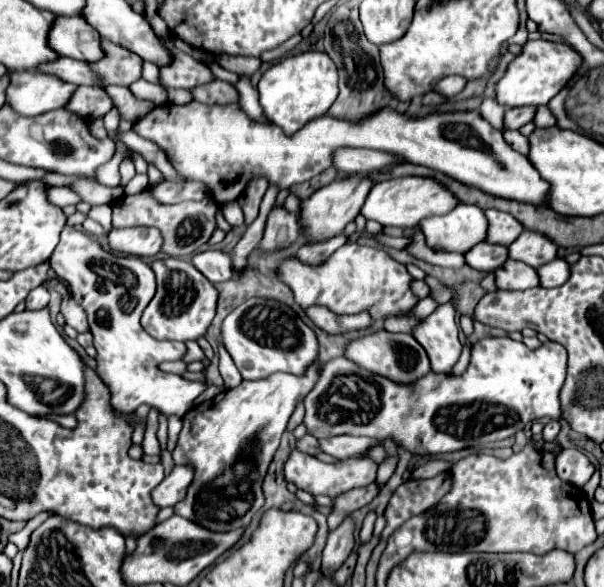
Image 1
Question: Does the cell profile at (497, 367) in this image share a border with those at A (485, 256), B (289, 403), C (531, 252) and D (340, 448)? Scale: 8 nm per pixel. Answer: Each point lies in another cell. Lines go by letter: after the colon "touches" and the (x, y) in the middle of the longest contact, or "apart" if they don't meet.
A: apart
B: touches (312, 384)
C: apart
D: touches (352, 435)

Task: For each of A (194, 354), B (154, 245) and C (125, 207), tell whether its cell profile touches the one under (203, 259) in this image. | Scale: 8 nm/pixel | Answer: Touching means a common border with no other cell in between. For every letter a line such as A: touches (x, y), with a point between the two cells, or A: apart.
A: apart
B: apart
C: touches (196, 252)

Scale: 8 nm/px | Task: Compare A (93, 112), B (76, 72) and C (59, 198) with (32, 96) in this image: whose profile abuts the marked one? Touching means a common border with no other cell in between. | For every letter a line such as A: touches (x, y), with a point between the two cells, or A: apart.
A: touches (70, 95)
B: touches (56, 77)
C: apart

